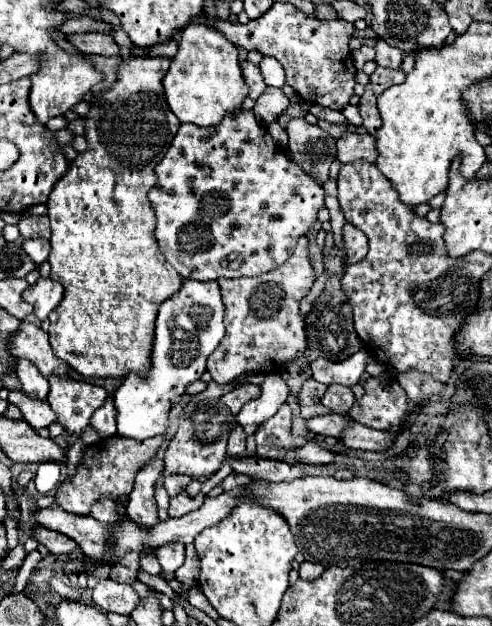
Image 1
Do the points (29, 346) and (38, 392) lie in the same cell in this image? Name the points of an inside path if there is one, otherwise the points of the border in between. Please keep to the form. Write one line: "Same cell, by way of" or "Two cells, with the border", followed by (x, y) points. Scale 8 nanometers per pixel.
Two cells, with the border (14, 357), (23, 357), (27, 360), (30, 360), (39, 369), (39, 372), (45, 378), (48, 378)

